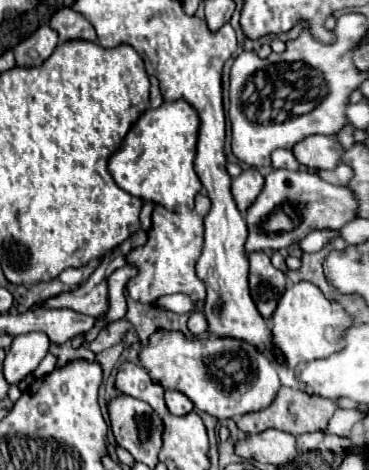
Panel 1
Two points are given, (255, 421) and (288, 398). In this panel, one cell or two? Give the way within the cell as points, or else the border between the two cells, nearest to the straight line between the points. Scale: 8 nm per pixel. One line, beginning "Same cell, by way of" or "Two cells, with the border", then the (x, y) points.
Same cell, by way of (275, 410)

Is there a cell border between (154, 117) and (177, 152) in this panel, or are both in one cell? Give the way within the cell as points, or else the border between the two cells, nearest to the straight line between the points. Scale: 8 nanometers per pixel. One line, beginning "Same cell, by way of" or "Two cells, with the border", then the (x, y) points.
Same cell, by way of (162, 115)

